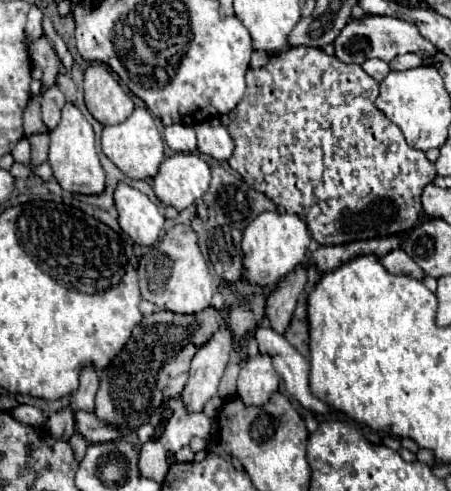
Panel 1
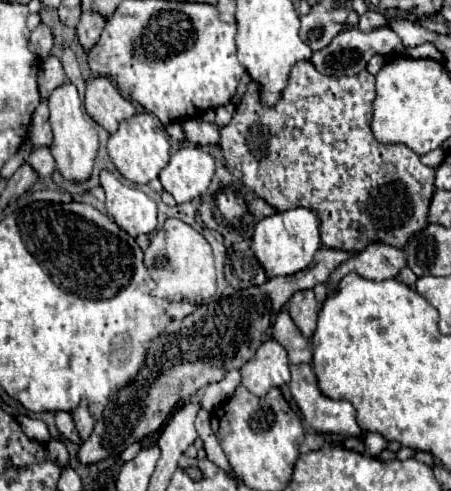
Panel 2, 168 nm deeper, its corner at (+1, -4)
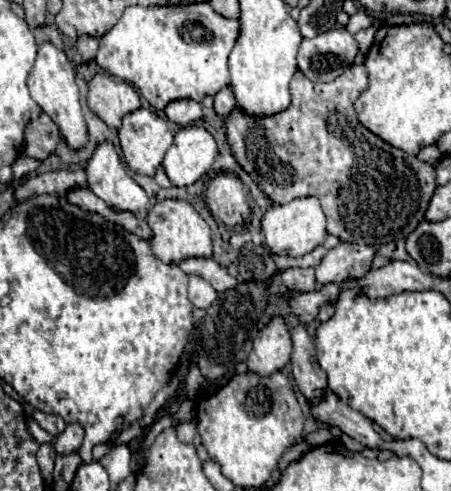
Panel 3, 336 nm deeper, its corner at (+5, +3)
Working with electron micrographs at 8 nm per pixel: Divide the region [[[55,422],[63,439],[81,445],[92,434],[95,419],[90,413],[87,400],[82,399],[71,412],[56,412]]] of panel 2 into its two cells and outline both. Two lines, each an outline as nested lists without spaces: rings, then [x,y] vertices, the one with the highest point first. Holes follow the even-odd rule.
[[[82,399],[78,406],[74,407],[74,410],[71,411],[71,416],[76,423],[81,439],[86,441],[86,438],[92,434],[95,424],[95,419],[90,413],[87,400]]]
[[[59,411],[55,413],[55,426],[60,431],[63,439],[70,440],[74,444],[83,444],[76,423],[72,419],[71,412]]]

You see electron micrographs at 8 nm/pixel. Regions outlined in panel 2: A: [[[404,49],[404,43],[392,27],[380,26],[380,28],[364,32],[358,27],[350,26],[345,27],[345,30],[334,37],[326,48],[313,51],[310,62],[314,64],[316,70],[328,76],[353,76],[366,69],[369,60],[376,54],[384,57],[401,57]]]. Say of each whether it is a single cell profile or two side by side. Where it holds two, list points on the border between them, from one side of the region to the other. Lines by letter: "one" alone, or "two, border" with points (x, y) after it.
A: one

